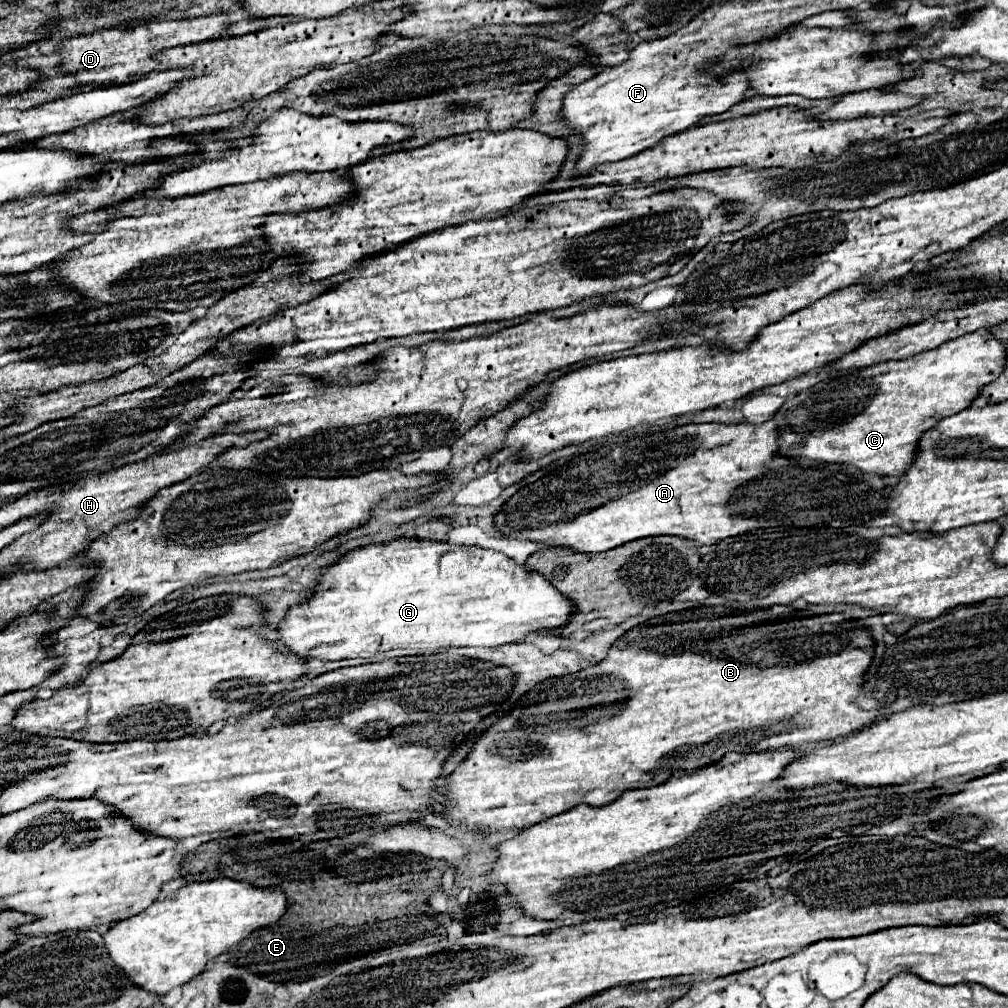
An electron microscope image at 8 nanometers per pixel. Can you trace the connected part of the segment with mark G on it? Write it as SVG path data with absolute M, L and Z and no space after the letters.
M394 538L388 544L368 544L354 548L352 552L344 554L338 562L322 568L322 576L318 584L312 590L312 596L306 602L294 604L288 608L284 620L278 622L276 636L278 642L286 646L290 654L296 654L300 658L318 658L318 660L344 660L344 658L362 658L370 660L374 656L380 656L388 652L390 648L422 648L422 650L438 650L438 648L448 648L448 646L500 646L508 642L520 640L524 634L532 632L542 632L550 628L558 628L568 622L568 616L574 612L572 602L566 600L556 588L550 588L550 584L536 572L528 572L524 566L518 566L512 558L506 554L500 554L496 550L484 550L476 546L458 546L450 542L440 542L440 540L430 540L430 538Z

